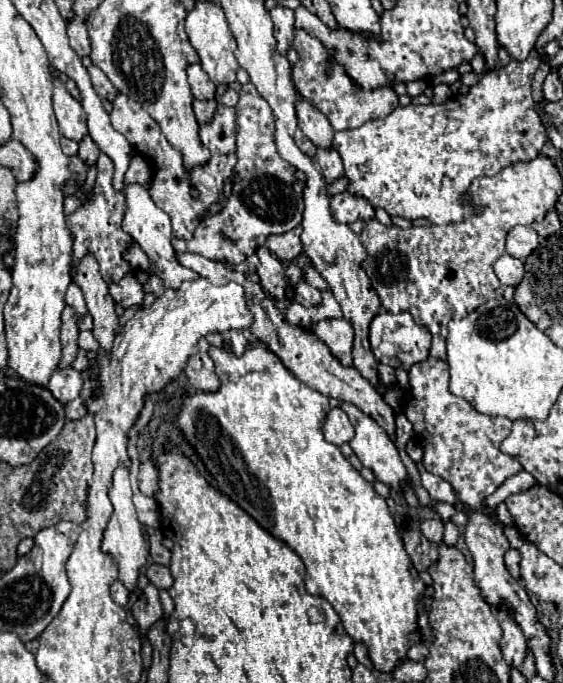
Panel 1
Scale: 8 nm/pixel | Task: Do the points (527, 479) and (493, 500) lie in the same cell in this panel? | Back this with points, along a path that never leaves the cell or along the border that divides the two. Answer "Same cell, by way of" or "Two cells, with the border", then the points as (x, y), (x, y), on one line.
Same cell, by way of (497, 496)

